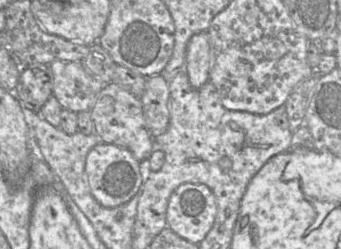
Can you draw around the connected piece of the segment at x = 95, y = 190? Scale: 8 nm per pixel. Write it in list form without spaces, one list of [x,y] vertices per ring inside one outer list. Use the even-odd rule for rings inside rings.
[[[101,142],[94,146],[87,154],[85,173],[92,196],[100,205],[107,208],[128,202],[143,184],[139,161],[129,150],[114,144]]]

